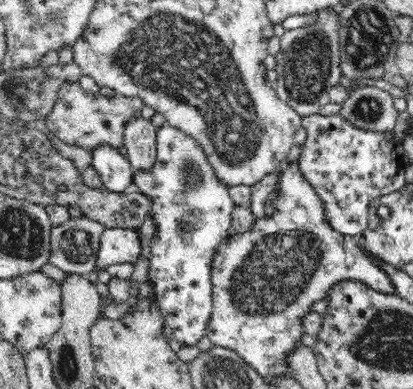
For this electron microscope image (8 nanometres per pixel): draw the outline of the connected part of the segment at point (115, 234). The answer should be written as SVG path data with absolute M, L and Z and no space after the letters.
M120 227L105 228L99 237L97 247L97 273L123 263L135 264L141 251L139 231Z

